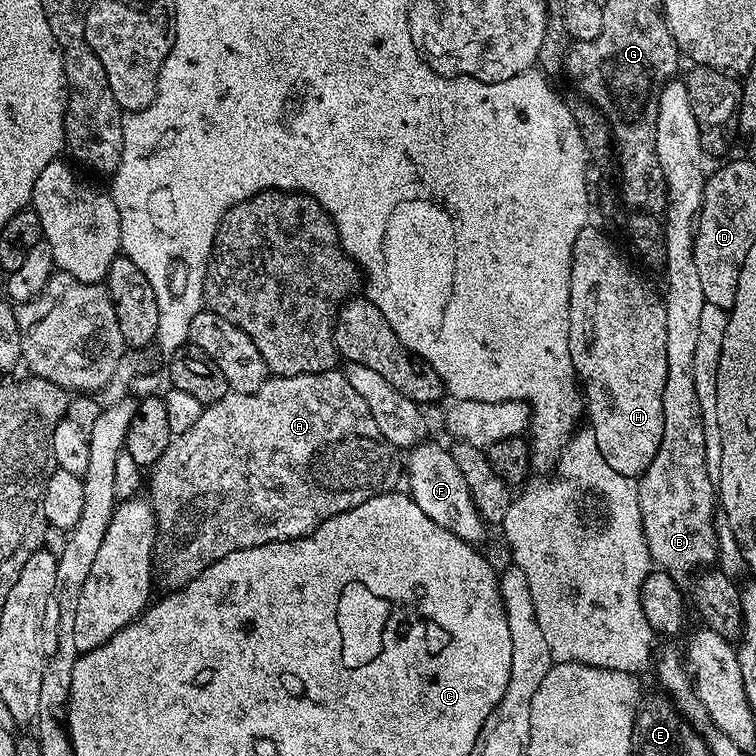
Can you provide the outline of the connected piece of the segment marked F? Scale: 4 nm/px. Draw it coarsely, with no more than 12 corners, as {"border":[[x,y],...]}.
{"border":[[440,444],[407,449],[406,485],[428,518],[479,545],[486,522]]}

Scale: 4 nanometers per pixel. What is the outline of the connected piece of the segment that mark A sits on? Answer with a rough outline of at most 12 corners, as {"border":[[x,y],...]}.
{"border":[[343,371],[207,405],[151,465],[154,572],[309,536],[402,464]]}

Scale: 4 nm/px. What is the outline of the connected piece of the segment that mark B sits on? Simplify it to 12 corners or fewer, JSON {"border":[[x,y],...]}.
{"border":[[683,79],[660,89],[668,187],[662,442],[638,478],[653,565],[718,560],[694,345],[706,153]]}

